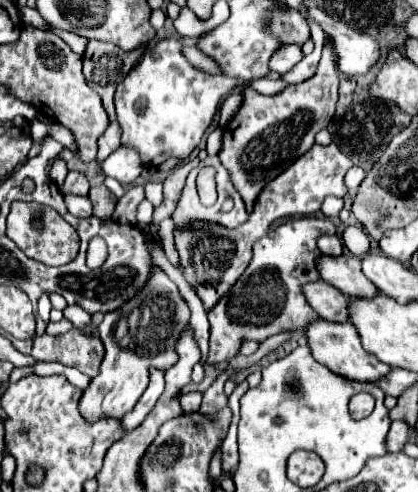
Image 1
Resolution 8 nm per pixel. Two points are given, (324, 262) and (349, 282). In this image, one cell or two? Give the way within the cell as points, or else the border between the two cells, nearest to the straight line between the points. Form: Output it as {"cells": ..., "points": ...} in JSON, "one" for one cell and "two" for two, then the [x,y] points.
{"cells":"one","points":[[338,270]]}

